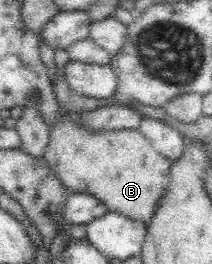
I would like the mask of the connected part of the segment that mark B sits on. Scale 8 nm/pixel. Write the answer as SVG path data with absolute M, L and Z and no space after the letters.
M61 112L60 120L50 126L49 142L42 158L51 172L70 193L88 193L100 200L110 212L117 212L132 220L138 220L148 227L157 207L168 188L170 166L174 159L168 159L152 148L151 142L138 129L120 129L112 132L90 132L75 122L74 112Z

